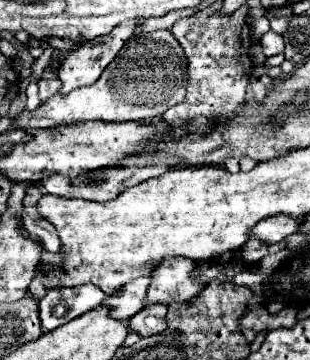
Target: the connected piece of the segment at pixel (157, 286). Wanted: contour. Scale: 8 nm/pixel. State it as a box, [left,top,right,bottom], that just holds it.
[145,257,203,305]

